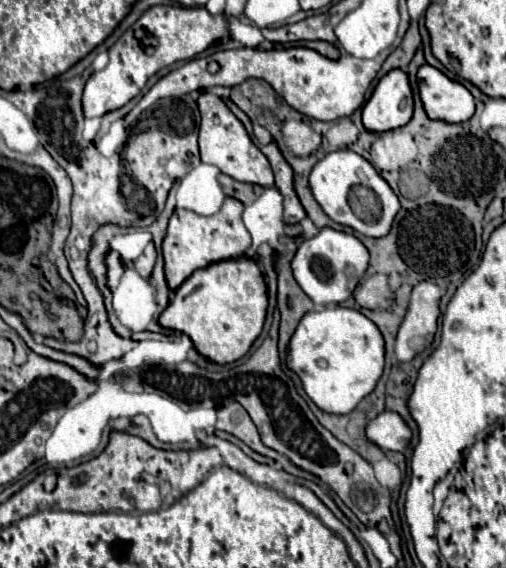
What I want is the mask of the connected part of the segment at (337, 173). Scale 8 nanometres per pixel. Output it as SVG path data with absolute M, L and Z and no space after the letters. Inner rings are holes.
M336 150L336 152L330 152L326 154L310 172L310 188L312 188L312 194L314 198L318 200L318 204L322 206L322 210L338 224L342 226L350 226L354 228L356 232L364 234L364 236L370 236L370 238L382 238L390 232L392 228L392 222L394 222L394 216L398 214L400 210L400 200L396 196L396 192L388 186L388 182L374 170L374 166L362 158L360 154L352 152L352 150ZM356 184L364 184L368 188L372 188L380 200L380 206L382 206L382 218L378 218L374 224L364 224L360 218L356 218L348 206L348 192L352 186Z

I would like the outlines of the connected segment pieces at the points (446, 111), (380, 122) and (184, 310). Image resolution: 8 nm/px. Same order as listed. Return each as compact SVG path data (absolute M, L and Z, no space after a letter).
M424 64L418 70L418 84L424 110L430 118L458 124L474 114L474 96L470 90L464 84L450 80L438 68Z
M394 68L378 82L372 98L362 108L362 122L372 132L404 126L412 118L414 96L408 72Z
M250 256L220 260L194 272L162 312L160 324L184 332L196 350L212 362L226 364L242 358L262 332L268 308L268 290L260 266Z

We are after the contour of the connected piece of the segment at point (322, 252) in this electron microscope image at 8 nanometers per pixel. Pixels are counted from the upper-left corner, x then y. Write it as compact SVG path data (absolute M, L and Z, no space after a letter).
M322 228L314 238L308 238L298 246L298 252L292 260L292 270L296 282L310 296L310 300L314 304L328 306L340 304L352 296L358 280L368 268L368 260L370 254L356 236L332 228Z

